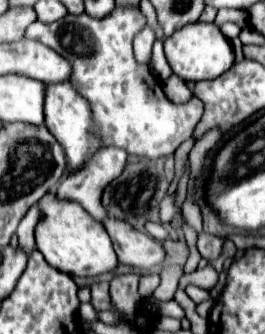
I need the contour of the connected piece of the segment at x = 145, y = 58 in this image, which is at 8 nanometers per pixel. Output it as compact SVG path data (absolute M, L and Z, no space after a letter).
M144 26L136 36L134 36L134 56L140 64L148 64L152 58L152 46L156 40L156 32L150 26Z

